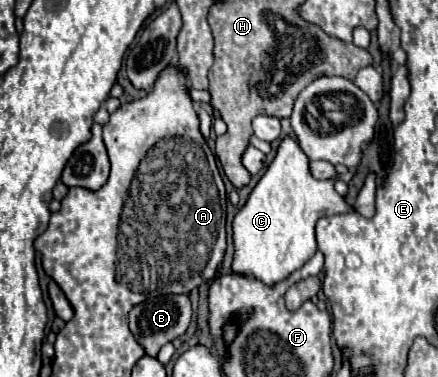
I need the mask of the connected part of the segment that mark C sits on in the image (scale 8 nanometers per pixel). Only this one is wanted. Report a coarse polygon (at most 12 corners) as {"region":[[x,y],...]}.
{"region":[[292,134],[234,218],[232,270],[272,286],[354,208]]}

